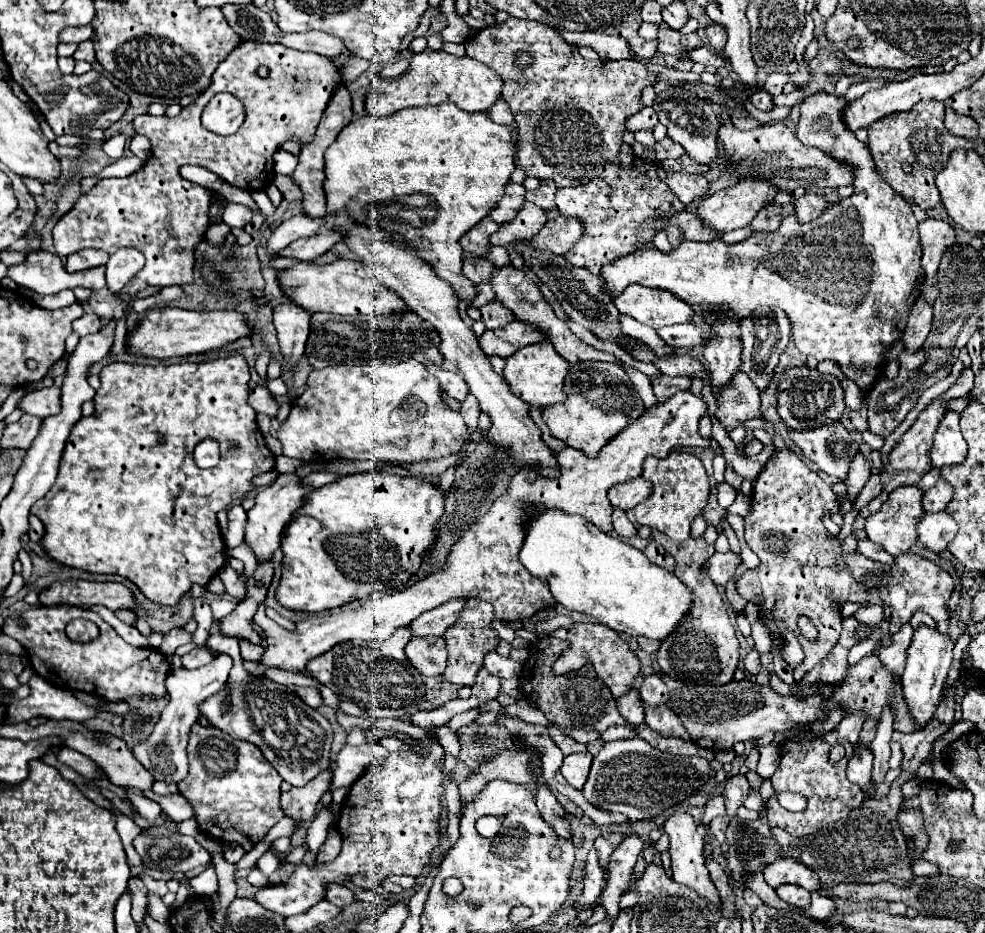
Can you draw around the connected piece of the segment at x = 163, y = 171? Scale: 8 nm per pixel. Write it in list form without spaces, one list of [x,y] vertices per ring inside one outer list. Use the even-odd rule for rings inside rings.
[[[241,42],[215,70],[211,78],[211,86],[201,92],[201,96],[185,106],[175,118],[169,116],[151,116],[151,114],[141,114],[135,116],[133,128],[139,134],[145,134],[153,148],[151,148],[151,158],[145,162],[141,170],[127,178],[103,178],[99,180],[89,192],[81,194],[79,200],[73,204],[73,208],[63,214],[55,228],[53,228],[53,242],[55,242],[55,252],[59,256],[69,256],[77,250],[83,248],[95,248],[114,254],[122,246],[135,246],[137,250],[143,252],[147,258],[143,270],[139,270],[133,280],[119,292],[119,296],[137,296],[143,288],[147,286],[187,286],[193,282],[193,262],[195,262],[195,242],[199,242],[209,226],[209,200],[211,200],[211,190],[201,188],[193,182],[185,182],[179,178],[179,166],[183,164],[201,164],[203,168],[215,172],[221,176],[225,182],[237,188],[245,190],[259,190],[265,188],[269,182],[273,182],[273,154],[277,148],[289,140],[297,138],[301,144],[309,142],[315,124],[319,122],[335,86],[341,82],[341,76],[337,68],[331,64],[329,58],[313,54],[313,52],[301,52],[295,48],[287,48],[281,44],[261,44],[261,42]],[[267,64],[271,74],[267,78],[259,78],[255,70]],[[217,92],[231,92],[235,98],[239,98],[245,106],[245,122],[243,126],[231,134],[231,136],[219,136],[201,126],[201,112],[207,106],[207,102],[217,94]]]

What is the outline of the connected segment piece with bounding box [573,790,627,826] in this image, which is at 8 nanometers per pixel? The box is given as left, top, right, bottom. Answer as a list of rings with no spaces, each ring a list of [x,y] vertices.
[[[577,790],[577,794],[573,794],[573,802],[575,802],[597,826],[607,826],[607,824],[615,824],[615,822],[625,822],[625,820],[627,820],[623,814],[613,814],[613,812],[595,808],[593,804],[589,804],[589,802],[585,800],[583,792],[579,792],[579,790]]]

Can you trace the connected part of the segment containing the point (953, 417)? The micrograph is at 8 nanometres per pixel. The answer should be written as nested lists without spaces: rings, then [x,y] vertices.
[[[949,410],[943,420],[939,422],[939,428],[933,438],[931,448],[931,464],[941,468],[947,464],[959,464],[967,456],[967,442],[961,436],[959,430],[959,414]]]

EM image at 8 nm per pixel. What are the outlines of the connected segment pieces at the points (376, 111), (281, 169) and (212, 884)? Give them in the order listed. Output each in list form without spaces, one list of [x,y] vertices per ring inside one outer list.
[[[425,48],[411,58],[409,68],[397,78],[379,78],[371,84],[365,110],[371,116],[391,116],[401,108],[413,106],[437,106],[453,102],[467,112],[485,112],[501,96],[503,80],[493,68],[471,60],[469,56],[453,56],[445,50]]]
[[[277,152],[275,154],[275,172],[277,174],[291,174],[295,170],[297,156],[289,152]]]
[[[203,870],[199,876],[191,878],[189,882],[191,882],[191,886],[195,888],[195,892],[199,896],[217,892],[217,874],[215,874],[215,870]]]

